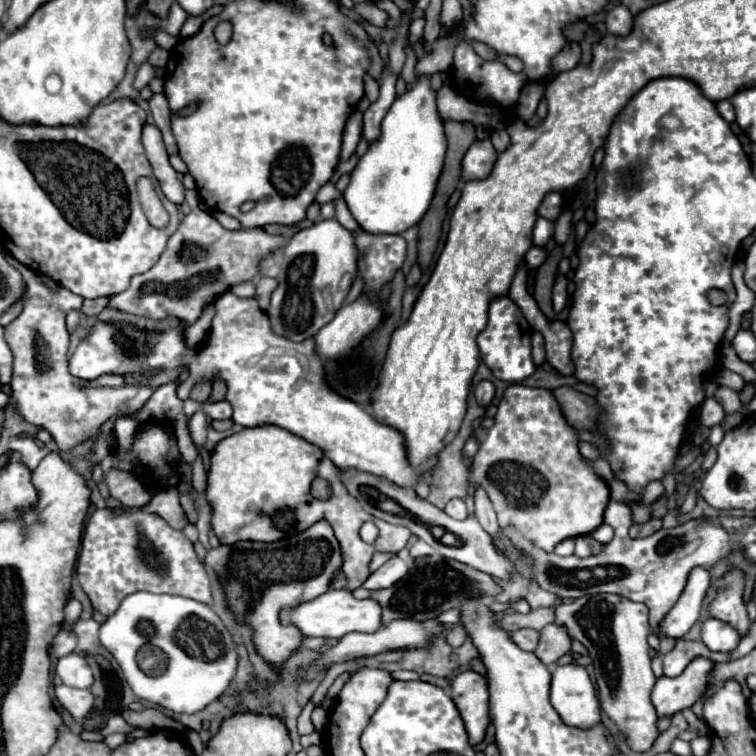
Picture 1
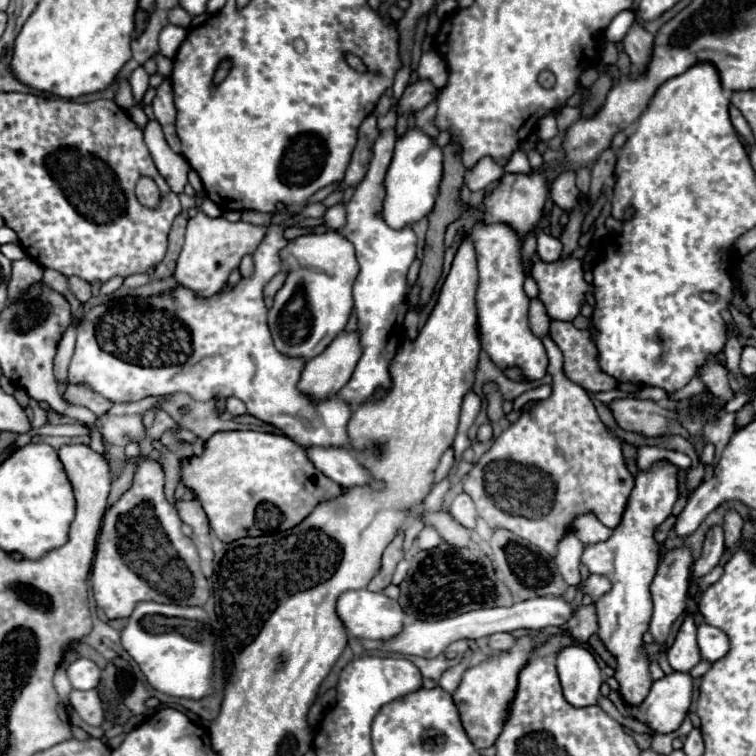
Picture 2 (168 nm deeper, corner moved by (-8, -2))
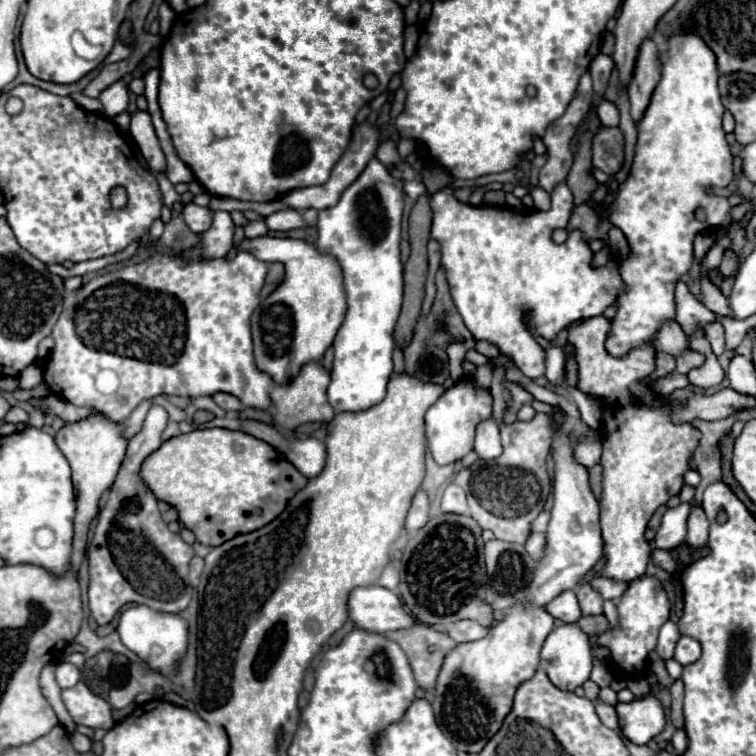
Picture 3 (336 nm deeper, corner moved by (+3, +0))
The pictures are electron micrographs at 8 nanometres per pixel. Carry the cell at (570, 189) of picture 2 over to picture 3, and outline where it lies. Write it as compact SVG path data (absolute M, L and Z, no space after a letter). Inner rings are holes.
M584 73L584 75L580 77L580 83L578 83L578 89L576 89L576 95L574 95L574 99L570 101L568 109L564 111L562 117L558 117L556 121L552 121L552 123L548 125L548 129L546 129L546 133L544 133L544 137L542 137L542 139L544 139L544 145L546 145L546 149L548 149L548 161L546 161L546 165L540 169L540 175L538 175L538 187L542 187L542 189L548 191L548 193L552 193L552 191L556 189L556 185L564 183L566 177L568 177L568 173L570 173L570 167L572 167L570 139L574 137L576 127L580 125L580 121L582 121L584 115L588 113L588 109L590 109L590 101L592 101L592 95L594 95L594 91L592 91L590 75Z

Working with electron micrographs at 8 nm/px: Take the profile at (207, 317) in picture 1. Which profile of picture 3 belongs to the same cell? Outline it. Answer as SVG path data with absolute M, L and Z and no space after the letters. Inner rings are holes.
M268 235L256 239L244 239L238 247L232 248L226 255L226 259L230 261L240 251L248 251L266 263L278 261L286 267L284 281L278 285L276 291L272 291L260 303L260 307L252 315L252 339L254 339L254 357L256 357L258 369L266 371L274 379L274 383L288 383L304 363L320 361L324 351L332 345L336 331L344 319L346 293L344 293L340 263L330 253L316 249L316 245L312 245L304 239L278 239L278 237Z

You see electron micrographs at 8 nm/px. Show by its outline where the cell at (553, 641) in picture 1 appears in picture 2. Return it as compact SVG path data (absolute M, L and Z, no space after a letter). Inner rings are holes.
M591 603L591 605L579 607L579 611L573 615L573 619L567 625L563 625L561 629L579 641L587 641L597 631L597 627L599 627L597 611L595 611L595 603Z

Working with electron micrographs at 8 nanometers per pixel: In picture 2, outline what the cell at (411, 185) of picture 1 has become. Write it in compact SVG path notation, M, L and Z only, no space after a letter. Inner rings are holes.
M411 129L403 137L399 137L395 145L393 161L385 177L387 195L385 195L383 213L381 213L385 223L389 227L399 229L405 225L413 225L421 217L429 215L437 197L441 175L443 175L443 153L431 137L427 137L419 129Z

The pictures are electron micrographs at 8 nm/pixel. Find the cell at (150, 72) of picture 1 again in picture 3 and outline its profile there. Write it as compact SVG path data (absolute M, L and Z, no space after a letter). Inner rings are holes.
M116 81L108 89L102 91L100 103L104 105L104 113L108 117L116 117L128 107L128 85L124 81Z

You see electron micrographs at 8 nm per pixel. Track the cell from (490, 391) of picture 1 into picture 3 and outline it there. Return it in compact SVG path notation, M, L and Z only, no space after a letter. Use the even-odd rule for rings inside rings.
M486 419L476 427L476 443L474 449L482 459L496 459L502 453L500 429L494 419Z

